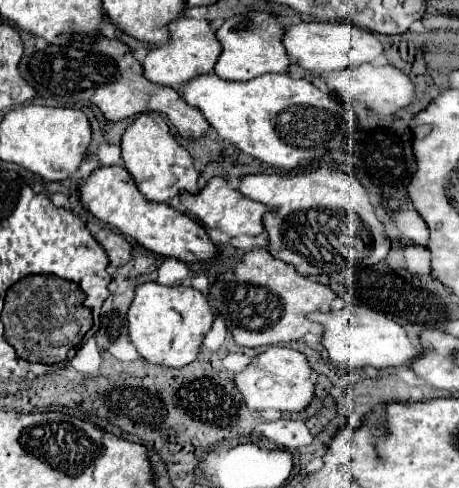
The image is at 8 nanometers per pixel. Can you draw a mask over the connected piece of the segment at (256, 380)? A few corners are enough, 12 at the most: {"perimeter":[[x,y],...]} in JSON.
{"perimeter":[[274,345],[234,377],[250,409],[314,399],[304,353]]}

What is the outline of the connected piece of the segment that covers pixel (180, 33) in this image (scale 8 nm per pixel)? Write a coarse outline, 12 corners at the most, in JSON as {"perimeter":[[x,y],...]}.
{"perimeter":[[206,19],[170,23],[172,39],[142,63],[178,89],[214,71],[220,41]]}

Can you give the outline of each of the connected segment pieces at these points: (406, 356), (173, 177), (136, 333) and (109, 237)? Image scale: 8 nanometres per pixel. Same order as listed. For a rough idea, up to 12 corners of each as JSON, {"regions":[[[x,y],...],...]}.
{"regions":[[[366,307],[312,313],[346,369],[392,369],[420,349]],[[158,113],[122,135],[122,159],[148,201],[198,193],[190,153]],[[136,287],[128,335],[158,365],[192,363],[214,323],[192,287]],[[100,229],[94,237],[110,265],[132,259],[132,245],[116,231]]]}

